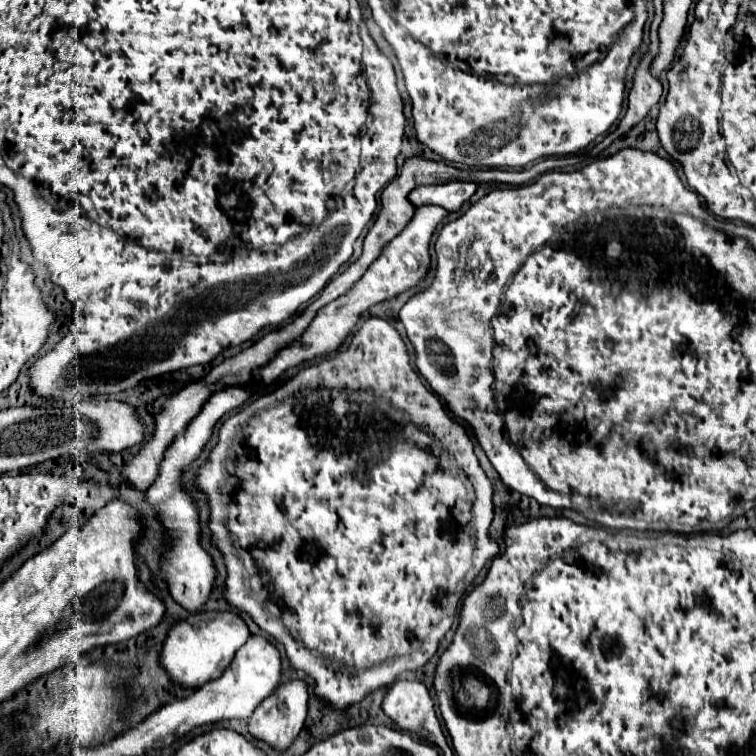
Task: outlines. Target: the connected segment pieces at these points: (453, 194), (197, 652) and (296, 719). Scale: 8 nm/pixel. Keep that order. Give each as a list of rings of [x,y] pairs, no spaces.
[[[452,181],[442,185],[424,185],[410,191],[408,201],[414,207],[438,205],[446,209],[448,213],[452,213],[452,211],[458,211],[460,205],[474,195],[474,191],[476,191],[476,183],[462,183],[462,181]]]
[[[232,611],[192,613],[186,619],[174,623],[174,627],[168,631],[160,649],[160,665],[176,685],[198,689],[206,681],[218,679],[226,671],[236,651],[248,641],[248,637],[250,631],[246,623]]]
[[[302,681],[296,683],[296,689],[286,689],[286,685],[284,685],[282,689],[274,691],[270,697],[266,697],[256,707],[256,711],[248,719],[248,731],[254,739],[268,743],[274,751],[286,751],[294,743],[294,739],[298,737],[298,733],[304,725],[306,705],[308,705],[308,691]]]

